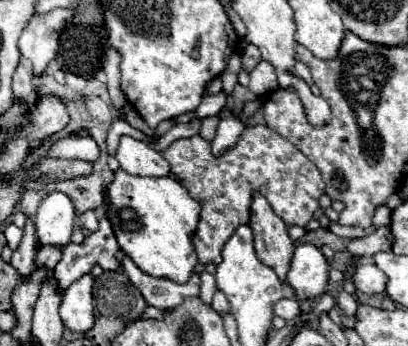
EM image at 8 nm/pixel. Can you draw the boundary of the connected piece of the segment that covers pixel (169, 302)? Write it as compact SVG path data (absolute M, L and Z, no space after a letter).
M127 255L121 259L123 271L129 275L131 283L141 291L147 305L157 307L161 311L171 311L183 303L185 297L199 295L199 275L193 273L187 283L175 283L167 277L151 277L143 273Z

